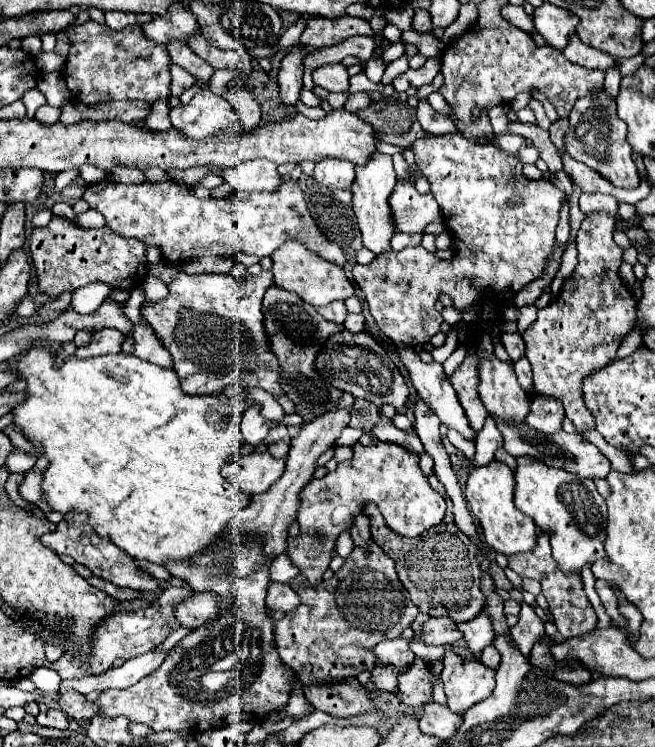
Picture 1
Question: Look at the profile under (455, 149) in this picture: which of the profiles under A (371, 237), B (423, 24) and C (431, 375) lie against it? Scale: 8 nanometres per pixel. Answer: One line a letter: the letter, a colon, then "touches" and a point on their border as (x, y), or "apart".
A: touches (384, 253)
B: apart
C: touches (405, 346)

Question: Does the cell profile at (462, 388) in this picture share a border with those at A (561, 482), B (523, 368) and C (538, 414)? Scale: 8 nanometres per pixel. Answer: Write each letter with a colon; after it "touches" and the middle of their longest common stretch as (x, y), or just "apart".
A: apart
B: apart
C: apart

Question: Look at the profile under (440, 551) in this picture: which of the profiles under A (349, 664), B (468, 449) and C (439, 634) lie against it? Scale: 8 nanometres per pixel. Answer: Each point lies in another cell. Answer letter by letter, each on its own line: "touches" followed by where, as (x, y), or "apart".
A: touches (397, 575)
B: apart
C: touches (442, 616)

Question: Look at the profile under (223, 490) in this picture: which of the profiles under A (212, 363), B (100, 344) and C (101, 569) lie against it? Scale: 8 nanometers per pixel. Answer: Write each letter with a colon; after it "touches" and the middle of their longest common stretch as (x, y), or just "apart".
A: touches (187, 393)
B: touches (96, 355)
C: touches (98, 532)

